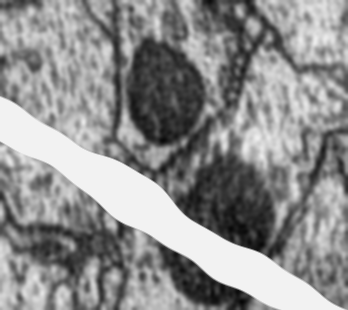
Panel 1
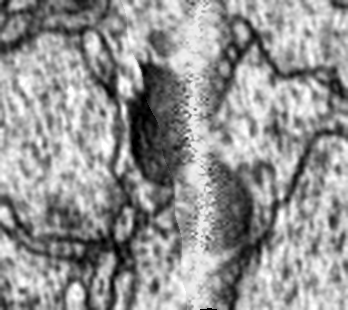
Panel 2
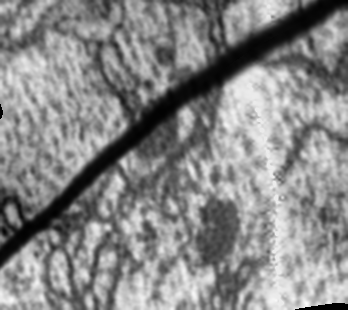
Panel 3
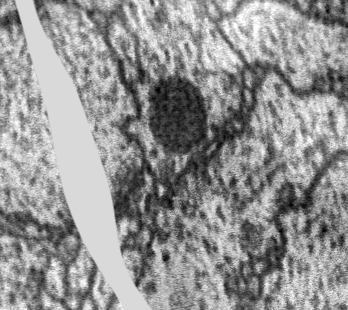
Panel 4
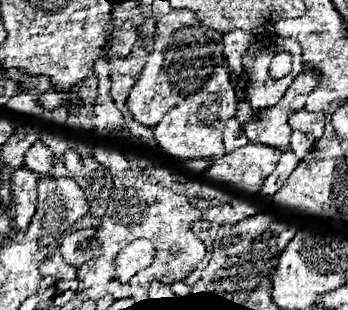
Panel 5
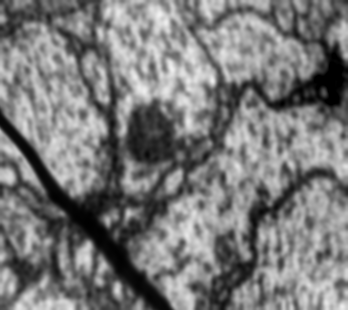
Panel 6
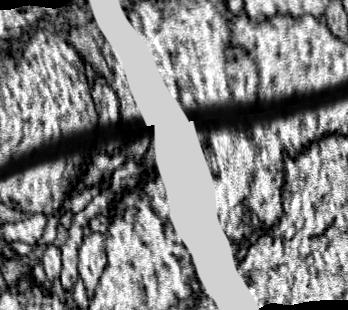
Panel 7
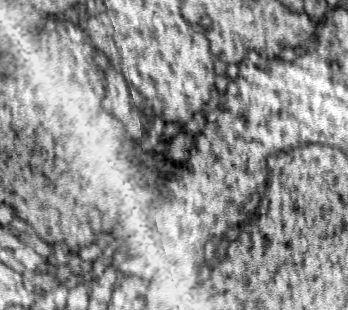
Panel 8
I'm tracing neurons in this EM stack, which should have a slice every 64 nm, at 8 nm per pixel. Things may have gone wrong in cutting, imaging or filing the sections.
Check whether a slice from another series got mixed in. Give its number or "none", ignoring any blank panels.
5

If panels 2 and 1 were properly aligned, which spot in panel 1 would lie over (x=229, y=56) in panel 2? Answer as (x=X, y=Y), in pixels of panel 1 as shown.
(x=246, y=53)

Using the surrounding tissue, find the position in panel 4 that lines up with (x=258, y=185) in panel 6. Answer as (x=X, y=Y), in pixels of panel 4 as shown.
(x=283, y=169)

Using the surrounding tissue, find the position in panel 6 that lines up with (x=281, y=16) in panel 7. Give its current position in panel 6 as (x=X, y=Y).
(x=233, y=17)

